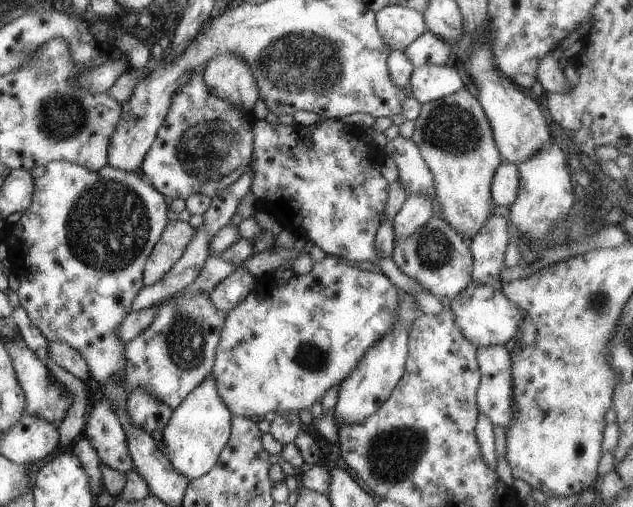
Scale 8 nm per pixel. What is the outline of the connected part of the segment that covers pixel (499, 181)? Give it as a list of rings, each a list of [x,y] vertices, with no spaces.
[[[502,161],[491,178],[491,202],[495,206],[509,208],[517,198],[517,190],[519,190],[519,175],[516,164]]]

